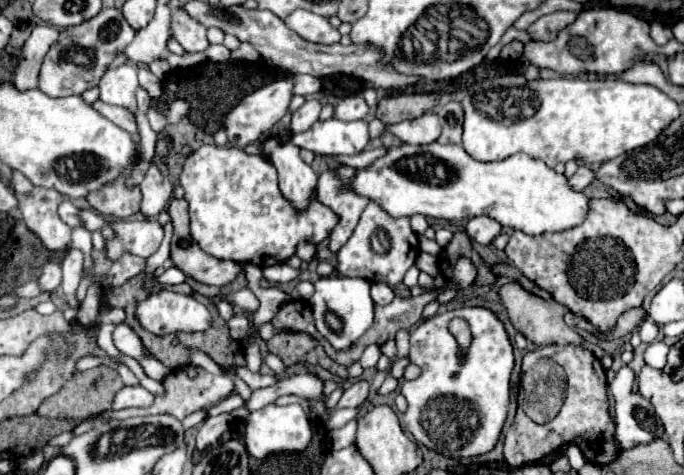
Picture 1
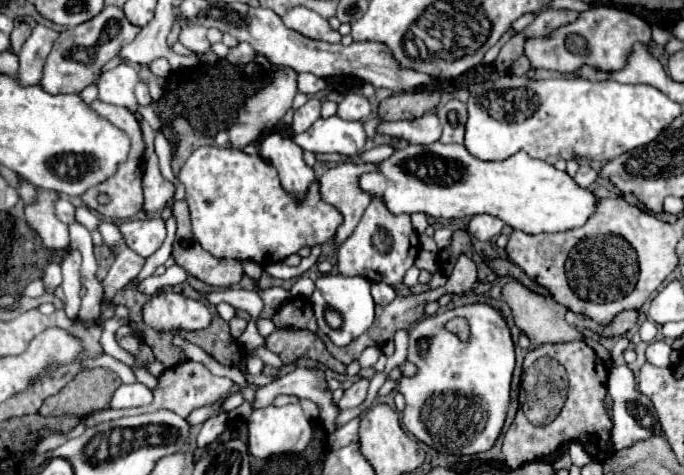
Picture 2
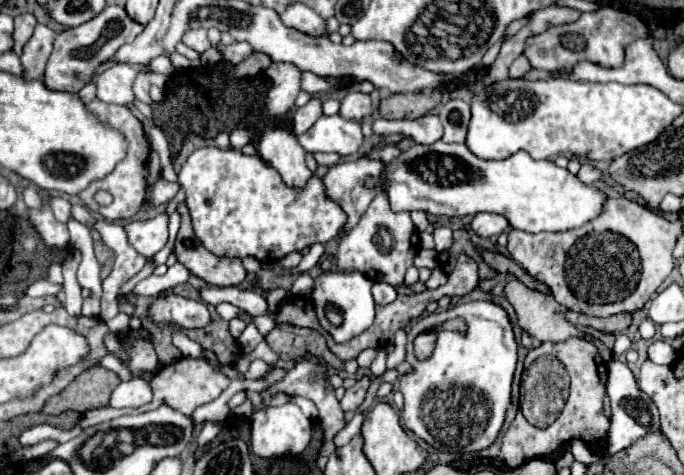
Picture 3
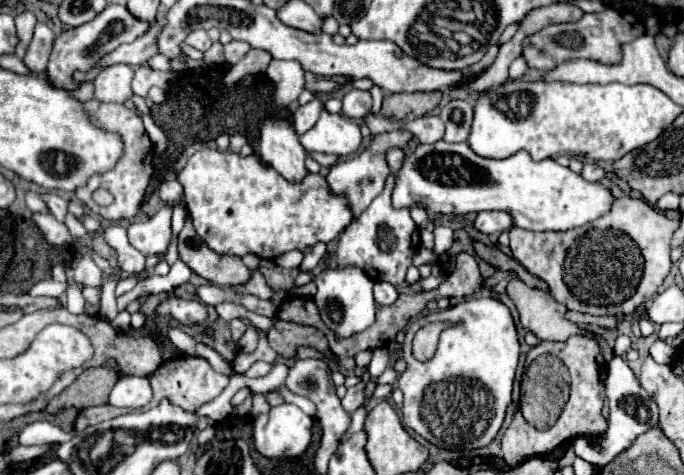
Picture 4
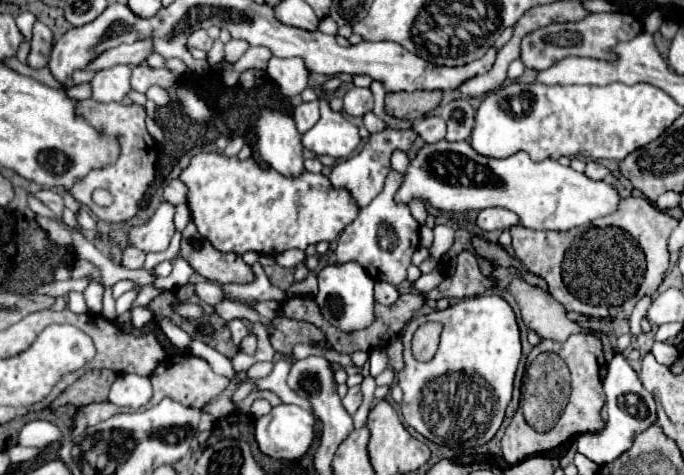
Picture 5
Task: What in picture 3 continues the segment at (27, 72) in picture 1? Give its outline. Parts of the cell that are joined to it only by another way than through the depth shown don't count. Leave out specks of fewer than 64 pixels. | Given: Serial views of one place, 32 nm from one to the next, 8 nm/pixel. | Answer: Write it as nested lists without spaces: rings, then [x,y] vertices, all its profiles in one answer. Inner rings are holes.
[[[38,24],[32,38],[28,40],[28,44],[22,50],[20,62],[22,62],[22,78],[24,80],[40,80],[44,76],[44,68],[46,68],[46,60],[52,52],[52,44],[54,44],[56,32],[50,30],[44,24]]]

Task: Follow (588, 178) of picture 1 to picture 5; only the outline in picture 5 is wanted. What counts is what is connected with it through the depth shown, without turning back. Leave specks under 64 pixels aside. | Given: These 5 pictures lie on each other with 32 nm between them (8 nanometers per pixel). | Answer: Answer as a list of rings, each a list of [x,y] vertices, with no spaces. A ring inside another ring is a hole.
[[[588,162],[584,174],[586,174],[590,180],[604,180],[604,178],[608,176],[608,170],[606,170],[604,166],[600,166],[598,162]]]

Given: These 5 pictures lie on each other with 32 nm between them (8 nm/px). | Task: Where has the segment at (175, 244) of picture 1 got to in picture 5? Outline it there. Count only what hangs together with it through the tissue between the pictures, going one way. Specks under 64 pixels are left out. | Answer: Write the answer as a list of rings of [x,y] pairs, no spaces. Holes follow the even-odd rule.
[[[192,222],[186,224],[182,230],[182,242],[180,242],[180,256],[210,282],[216,284],[246,284],[254,280],[252,268],[244,264],[244,260],[236,254],[222,254],[212,248],[200,234],[196,232],[196,226]]]

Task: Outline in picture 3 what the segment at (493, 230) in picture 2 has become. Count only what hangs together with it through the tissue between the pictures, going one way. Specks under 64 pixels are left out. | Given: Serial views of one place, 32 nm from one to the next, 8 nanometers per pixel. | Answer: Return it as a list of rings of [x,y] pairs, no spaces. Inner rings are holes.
[[[488,212],[476,214],[474,220],[470,222],[470,228],[480,236],[480,238],[490,238],[490,236],[498,236],[508,228],[508,220],[504,220],[504,216],[492,216]]]

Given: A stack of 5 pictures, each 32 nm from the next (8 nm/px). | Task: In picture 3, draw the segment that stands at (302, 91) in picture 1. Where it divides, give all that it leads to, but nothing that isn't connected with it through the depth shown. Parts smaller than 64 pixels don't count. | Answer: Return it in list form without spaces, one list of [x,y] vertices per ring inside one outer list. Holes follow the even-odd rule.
[[[304,72],[302,74],[302,90],[304,92],[318,94],[318,92],[324,92],[324,90],[330,90],[330,88],[332,88],[332,84],[330,82],[324,82],[316,74],[312,74],[312,72]]]

